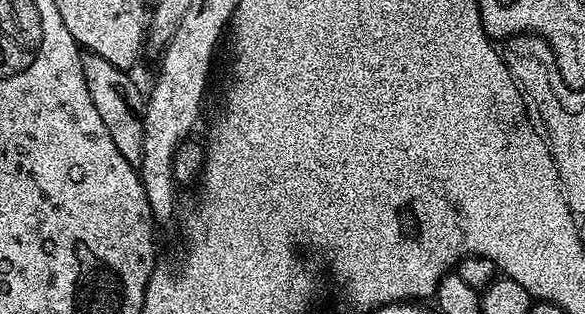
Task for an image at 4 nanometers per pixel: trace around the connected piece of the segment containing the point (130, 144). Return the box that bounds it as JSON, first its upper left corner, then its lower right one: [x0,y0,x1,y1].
[82,52,146,166]

